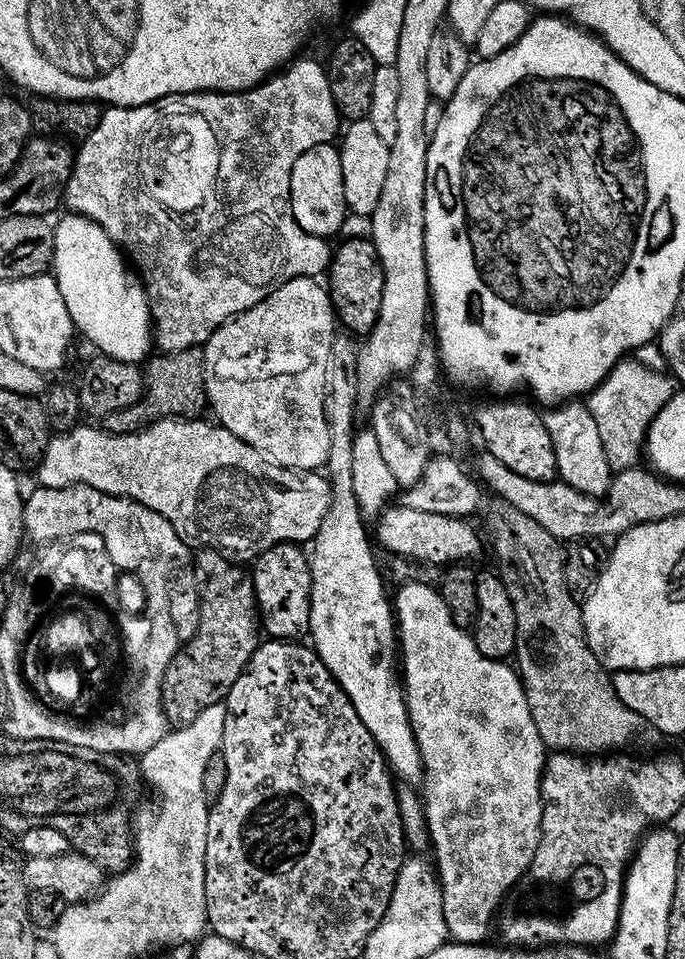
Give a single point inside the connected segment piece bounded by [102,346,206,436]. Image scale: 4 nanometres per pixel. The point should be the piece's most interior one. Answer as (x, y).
(174, 381)

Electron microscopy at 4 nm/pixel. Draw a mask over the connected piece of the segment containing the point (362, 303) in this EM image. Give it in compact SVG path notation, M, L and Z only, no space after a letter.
M356 236L335 245L326 273L328 297L332 299L332 311L339 323L349 333L367 334L378 322L378 309L382 306L382 262L378 262L378 250L371 239Z

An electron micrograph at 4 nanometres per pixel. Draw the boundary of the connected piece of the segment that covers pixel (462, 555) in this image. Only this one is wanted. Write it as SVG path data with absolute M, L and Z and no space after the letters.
M404 503L389 506L375 521L374 540L388 552L417 560L423 566L447 566L475 561L480 552L480 536L471 528L467 519L446 514L426 514L426 510L410 510Z

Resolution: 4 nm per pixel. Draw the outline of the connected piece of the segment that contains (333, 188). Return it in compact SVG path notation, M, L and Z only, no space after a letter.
M335 143L310 146L306 154L294 162L294 170L290 174L290 194L292 195L292 213L311 236L332 238L332 235L344 224L344 216L349 215L346 198L342 190L342 162L340 150Z

